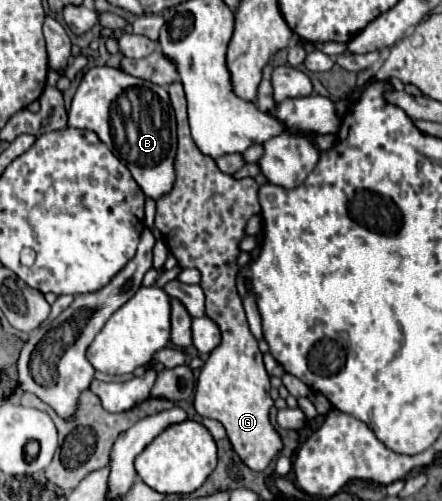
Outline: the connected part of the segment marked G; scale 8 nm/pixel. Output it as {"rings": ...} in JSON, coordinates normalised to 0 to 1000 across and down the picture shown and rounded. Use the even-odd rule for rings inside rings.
{"rings":[[[389,164],[380,172],[380,188],[389,200],[389,216],[398,234],[400,248],[400,303],[394,315],[394,339],[398,339],[398,363],[385,383],[376,383],[367,395],[353,399],[353,435],[348,451],[376,471],[376,487],[394,515],[403,519],[407,535],[443,535],[452,543],[452,571],[466,587],[466,631],[480,635],[498,663],[502,663],[502,683],[475,703],[471,719],[462,723],[452,750],[448,750],[448,770],[443,770],[443,822],[462,834],[484,834],[507,846],[511,866],[548,914],[548,922],[588,942],[597,938],[611,918],[638,898],[638,878],[624,866],[624,858],[611,846],[611,814],[620,798],[606,790],[611,778],[611,750],[602,747],[597,723],[593,723],[593,703],[584,699],[584,679],[570,671],[548,595],[534,579],[534,547],[538,547],[538,507],[543,507],[543,483],[552,475],[552,455],[566,431],[588,427],[588,407],[584,407],[584,367],[575,355],[529,355],[525,347],[507,347],[493,331],[489,319],[457,307],[425,255],[425,232],[421,232],[421,196],[407,164]]]}

